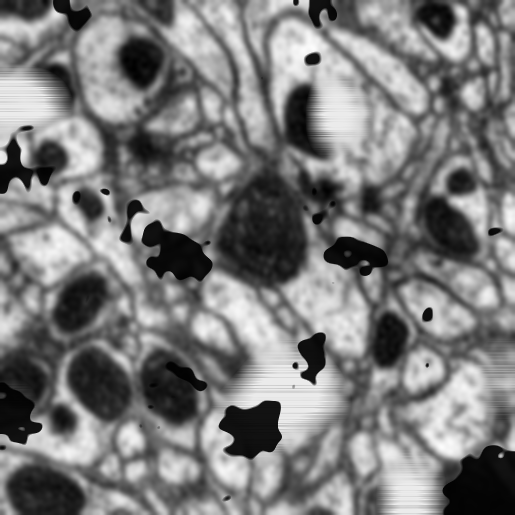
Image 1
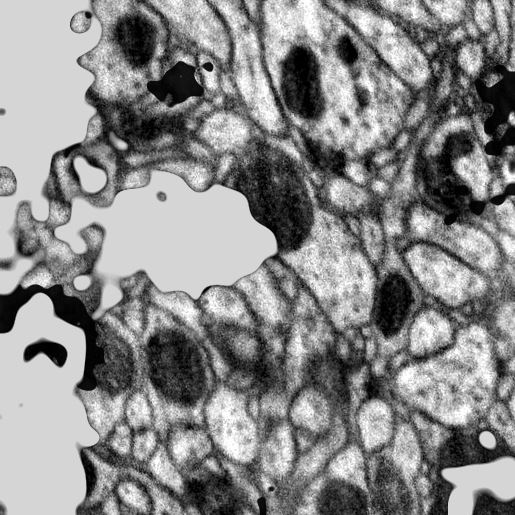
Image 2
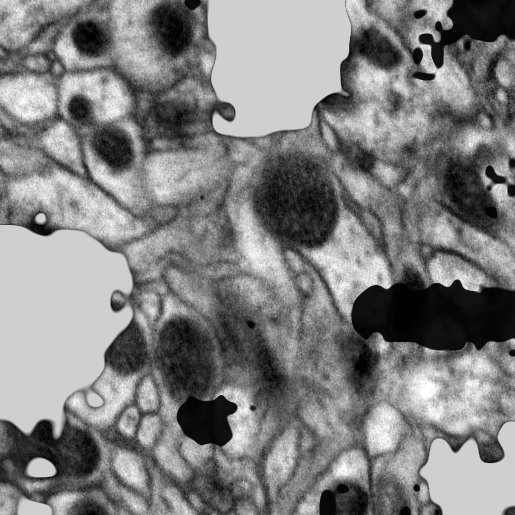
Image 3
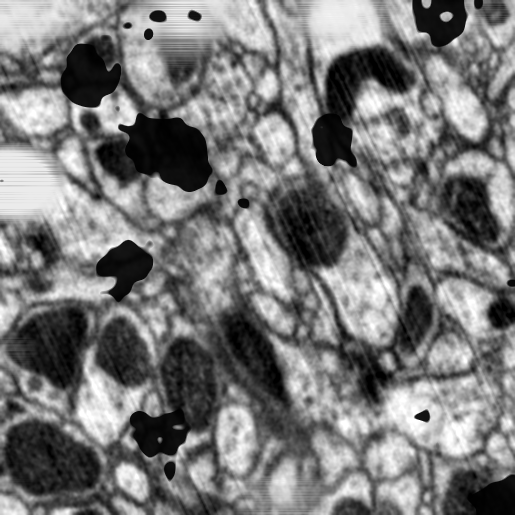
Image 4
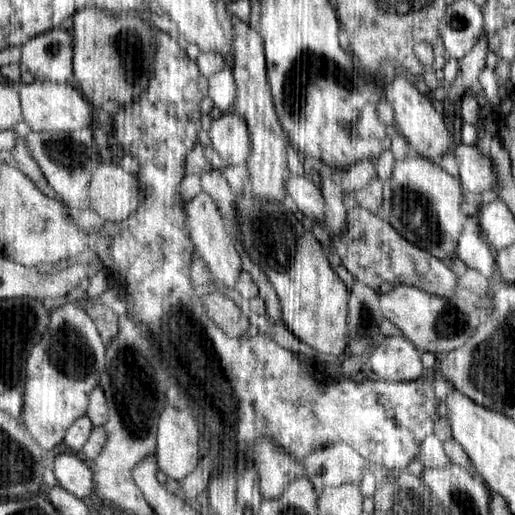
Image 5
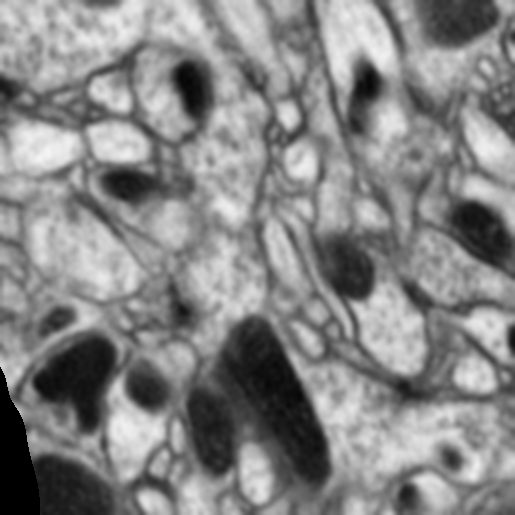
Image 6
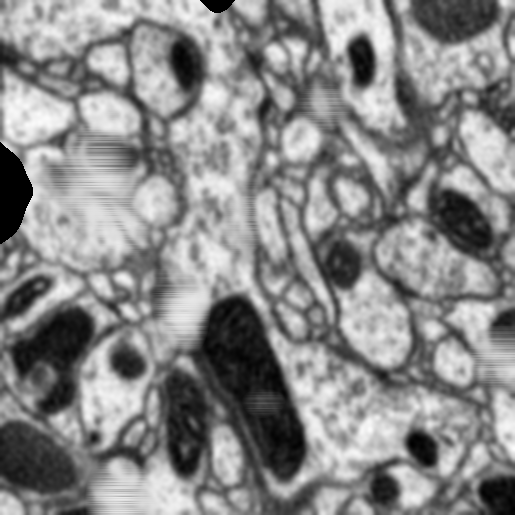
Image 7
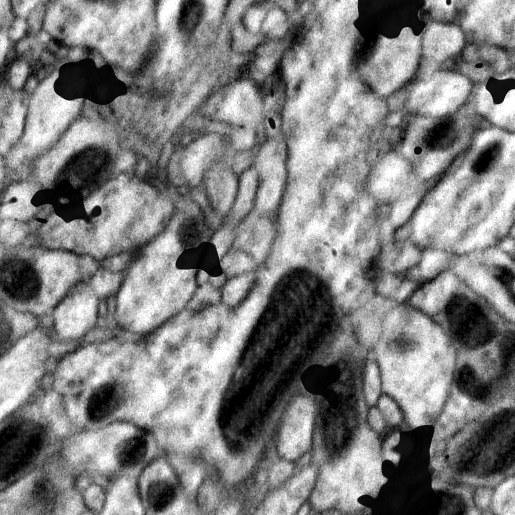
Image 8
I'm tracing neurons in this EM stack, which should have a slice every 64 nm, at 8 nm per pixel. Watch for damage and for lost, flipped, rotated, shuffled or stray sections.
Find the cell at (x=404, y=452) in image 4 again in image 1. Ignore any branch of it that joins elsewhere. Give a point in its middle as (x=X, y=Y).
(x=360, y=451)

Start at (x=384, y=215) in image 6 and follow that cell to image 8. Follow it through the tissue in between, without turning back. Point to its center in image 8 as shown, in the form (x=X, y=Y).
(x=198, y=158)

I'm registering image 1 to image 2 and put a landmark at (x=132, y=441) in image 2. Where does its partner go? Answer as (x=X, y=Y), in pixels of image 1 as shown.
(x=123, y=468)

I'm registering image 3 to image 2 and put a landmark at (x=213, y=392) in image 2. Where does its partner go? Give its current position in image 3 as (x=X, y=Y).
(x=223, y=382)

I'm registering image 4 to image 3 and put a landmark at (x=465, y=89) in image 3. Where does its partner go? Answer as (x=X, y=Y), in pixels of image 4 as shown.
(x=478, y=113)

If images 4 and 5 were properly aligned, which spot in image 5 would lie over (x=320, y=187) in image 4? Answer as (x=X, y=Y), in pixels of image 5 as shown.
(x=273, y=192)

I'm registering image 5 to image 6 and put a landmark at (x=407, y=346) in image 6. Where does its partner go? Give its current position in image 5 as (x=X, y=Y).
(x=330, y=325)

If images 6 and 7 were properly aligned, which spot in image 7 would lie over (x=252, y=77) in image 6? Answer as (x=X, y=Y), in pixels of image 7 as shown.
(x=251, y=57)

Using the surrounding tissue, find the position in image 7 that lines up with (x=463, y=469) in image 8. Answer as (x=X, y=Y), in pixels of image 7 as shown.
(x=56, y=485)

